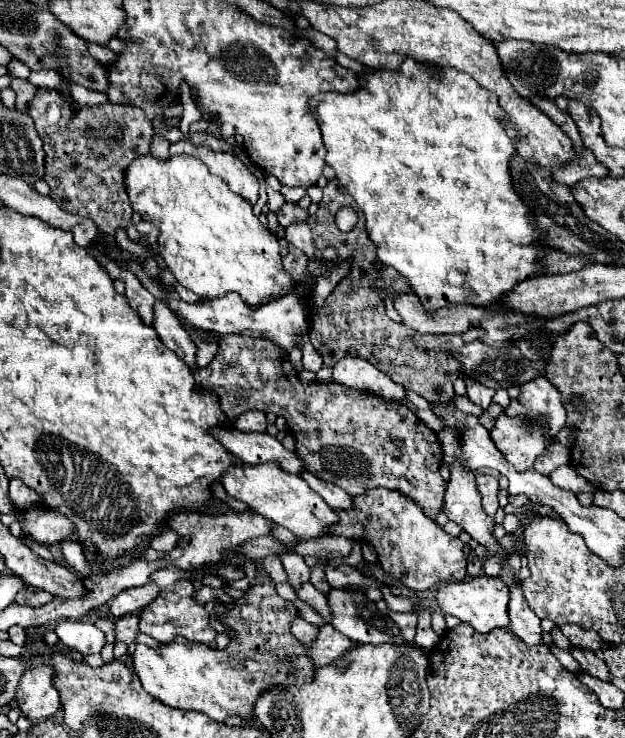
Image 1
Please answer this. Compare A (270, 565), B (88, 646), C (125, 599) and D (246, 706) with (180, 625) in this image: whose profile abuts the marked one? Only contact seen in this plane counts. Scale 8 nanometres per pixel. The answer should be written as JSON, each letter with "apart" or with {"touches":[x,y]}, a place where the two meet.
{"A":"apart","B":"apart","C":{"touches":[154,600]},"D":{"touches":[189,641]}}

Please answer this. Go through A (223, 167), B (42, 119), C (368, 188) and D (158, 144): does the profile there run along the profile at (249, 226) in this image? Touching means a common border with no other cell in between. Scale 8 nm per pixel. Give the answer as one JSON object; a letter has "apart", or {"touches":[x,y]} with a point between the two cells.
{"A":{"touches":[216,175]},"B":{"touches":[125,183]},"C":"apart","D":{"touches":[158,158]}}

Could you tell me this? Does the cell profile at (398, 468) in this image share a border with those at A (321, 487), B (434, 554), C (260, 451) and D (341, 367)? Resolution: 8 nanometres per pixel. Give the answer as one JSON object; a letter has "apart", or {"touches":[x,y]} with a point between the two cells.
{"A":{"touches":[330,482]},"B":{"touches":[403,494]},"C":{"touches":[301,459]},"D":{"touches":[354,388]}}

